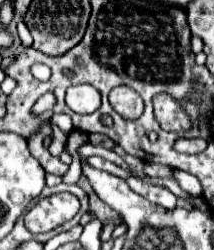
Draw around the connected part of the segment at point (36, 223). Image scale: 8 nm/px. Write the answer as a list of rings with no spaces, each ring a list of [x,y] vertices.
[[[58,193],[46,199],[40,199],[26,215],[24,223],[32,233],[52,231],[66,221],[70,221],[80,209],[80,201],[70,193]]]

